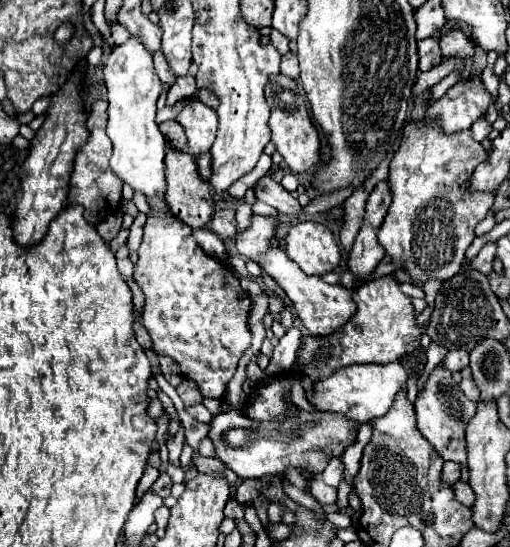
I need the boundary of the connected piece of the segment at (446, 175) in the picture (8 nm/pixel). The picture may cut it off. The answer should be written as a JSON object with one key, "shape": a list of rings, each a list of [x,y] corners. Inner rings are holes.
{"shape":[[[428,92],[416,98],[412,108],[412,124],[406,128],[402,146],[390,162],[388,178],[392,188],[392,204],[378,230],[378,242],[384,248],[386,256],[390,256],[394,264],[400,264],[414,282],[422,284],[426,284],[430,278],[450,280],[460,270],[464,262],[464,252],[474,240],[474,228],[486,216],[486,212],[494,202],[492,194],[476,194],[474,198],[462,194],[462,182],[466,182],[474,166],[478,166],[482,158],[486,158],[486,150],[482,148],[480,142],[474,142],[470,138],[470,130],[458,134],[444,134],[442,130],[438,130],[438,126],[422,126],[426,114],[426,104],[424,104],[426,96]]]}

